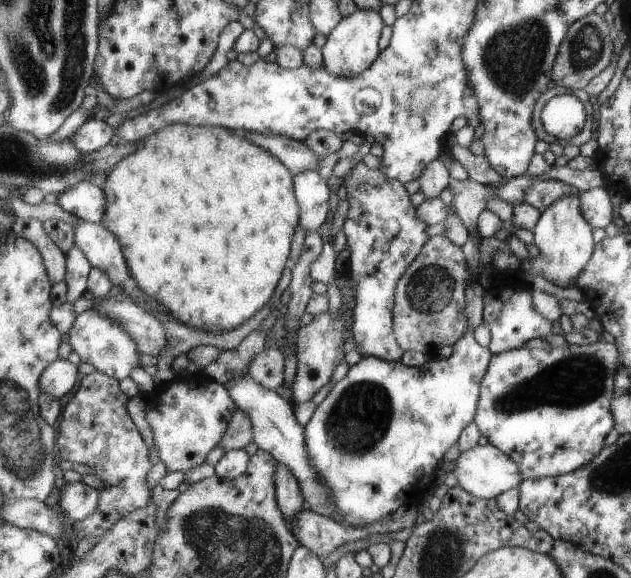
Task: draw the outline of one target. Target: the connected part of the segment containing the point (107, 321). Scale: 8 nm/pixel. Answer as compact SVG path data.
M87 309L77 317L73 328L67 333L69 342L81 358L81 362L91 364L95 369L123 380L131 376L131 372L139 365L139 349L137 341L126 331L126 328L114 318L97 309Z

